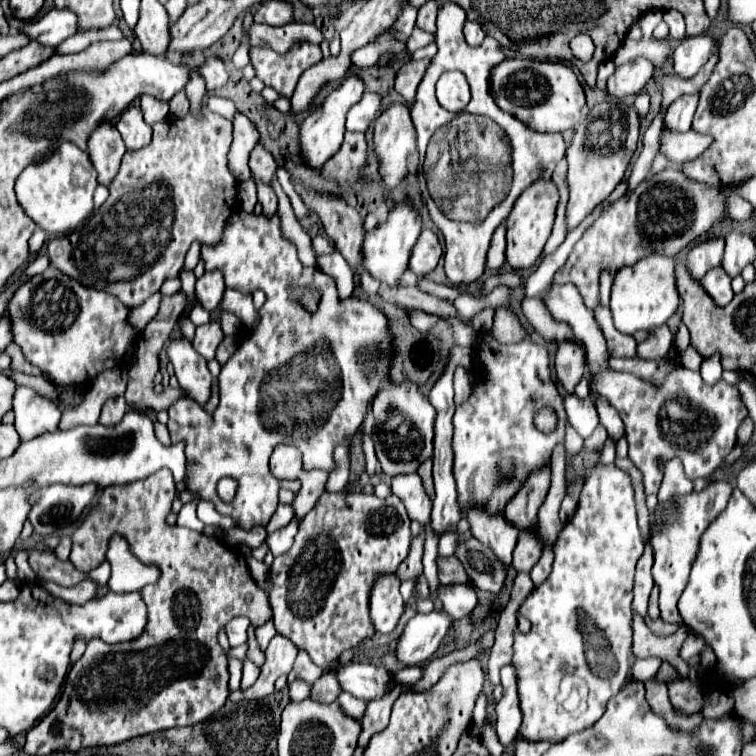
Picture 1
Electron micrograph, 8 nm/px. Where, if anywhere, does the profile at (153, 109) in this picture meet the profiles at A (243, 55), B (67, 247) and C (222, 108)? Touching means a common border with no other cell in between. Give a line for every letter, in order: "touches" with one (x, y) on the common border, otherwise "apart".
A: apart
B: touches (159, 121)
C: apart

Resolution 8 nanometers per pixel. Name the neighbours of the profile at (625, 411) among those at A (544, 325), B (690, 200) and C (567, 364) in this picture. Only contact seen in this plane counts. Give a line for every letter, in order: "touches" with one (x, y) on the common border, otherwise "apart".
A: touches (554, 317)
B: touches (576, 292)
C: touches (584, 349)

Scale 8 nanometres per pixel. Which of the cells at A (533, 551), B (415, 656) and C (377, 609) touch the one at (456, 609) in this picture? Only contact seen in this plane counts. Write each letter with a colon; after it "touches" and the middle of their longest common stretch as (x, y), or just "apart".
A: apart
B: touches (448, 616)
C: apart

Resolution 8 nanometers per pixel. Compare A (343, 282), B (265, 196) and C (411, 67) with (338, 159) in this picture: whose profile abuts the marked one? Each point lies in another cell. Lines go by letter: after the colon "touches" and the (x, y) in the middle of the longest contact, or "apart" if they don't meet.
A: apart
B: apart
C: apart

